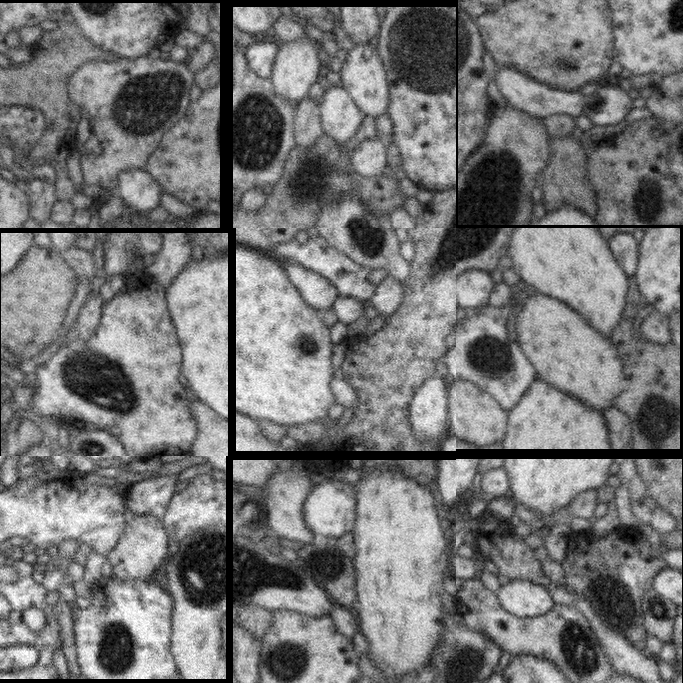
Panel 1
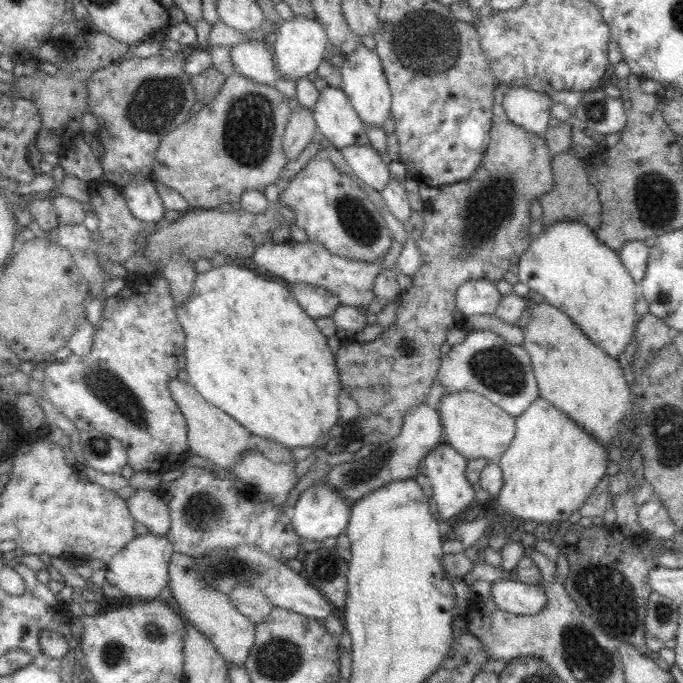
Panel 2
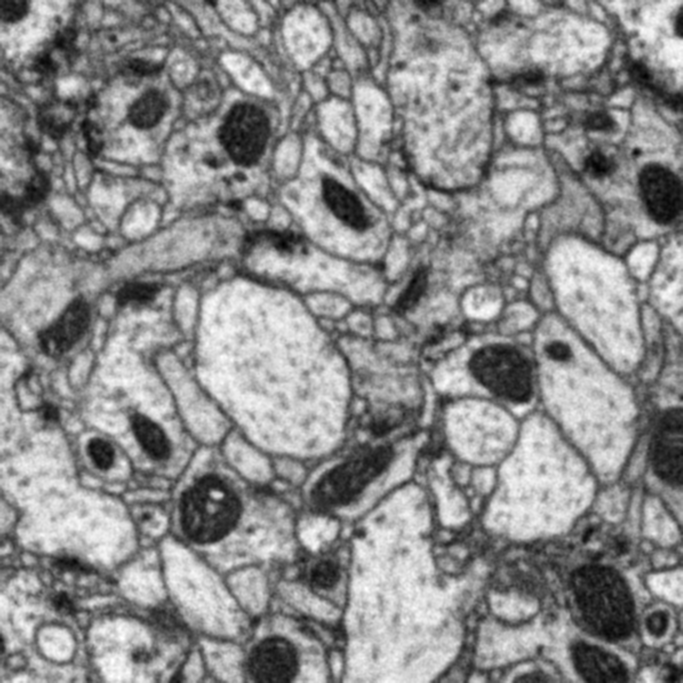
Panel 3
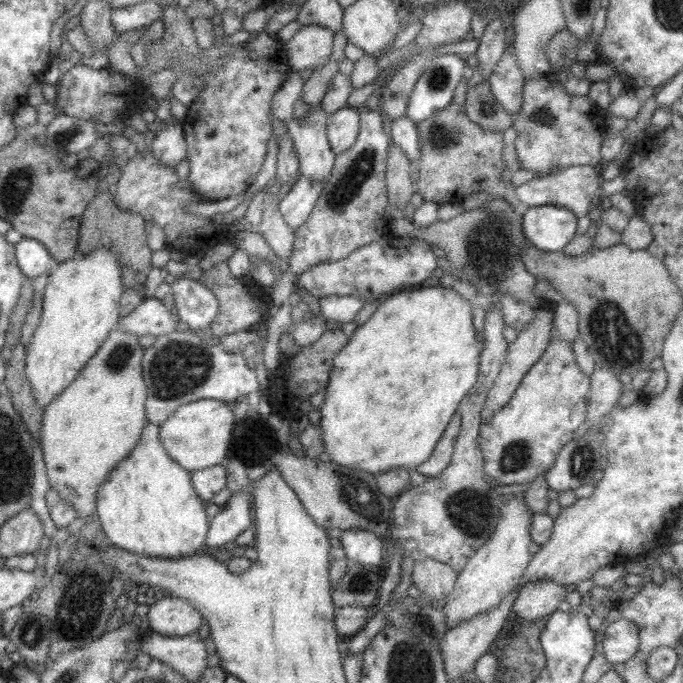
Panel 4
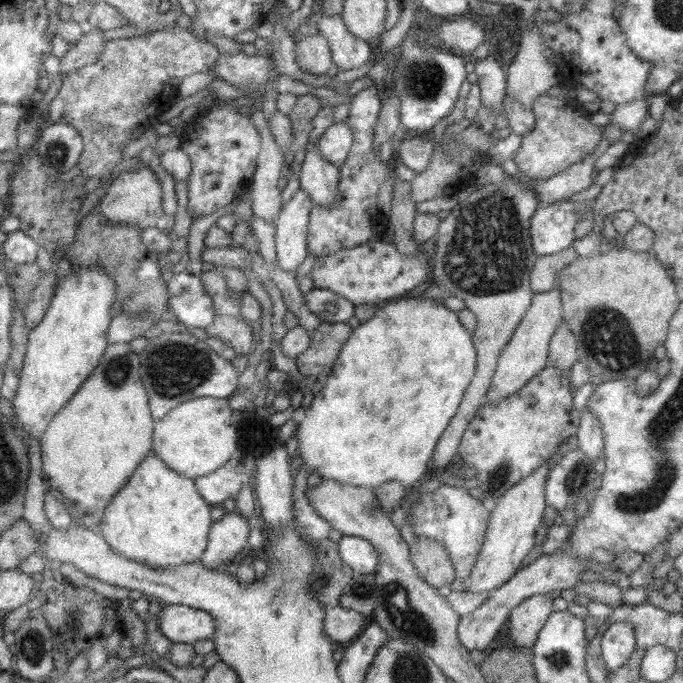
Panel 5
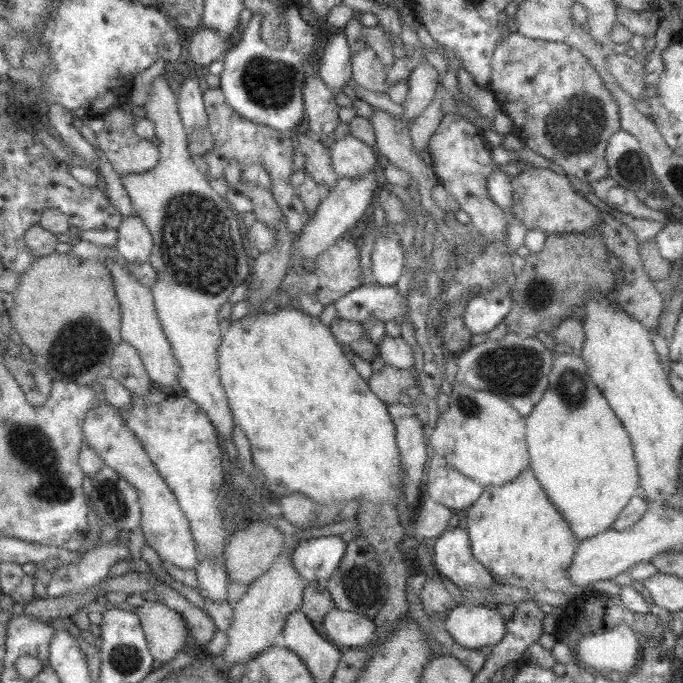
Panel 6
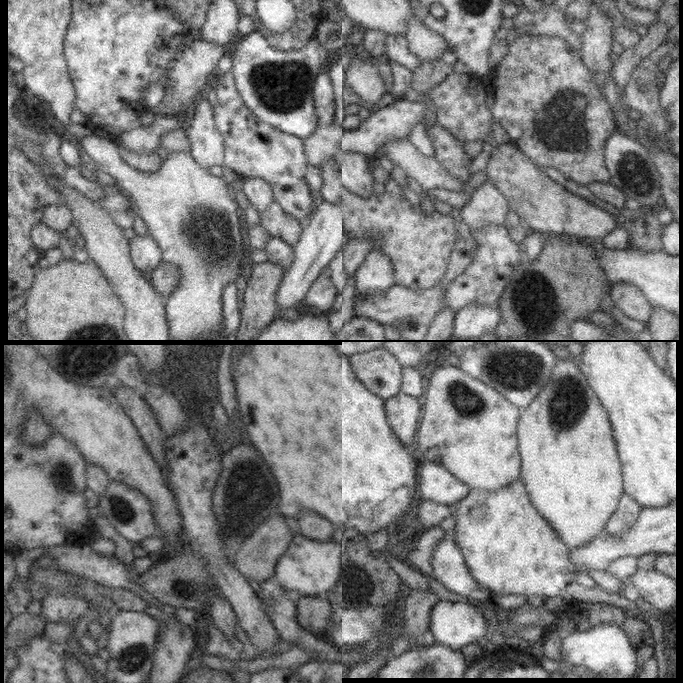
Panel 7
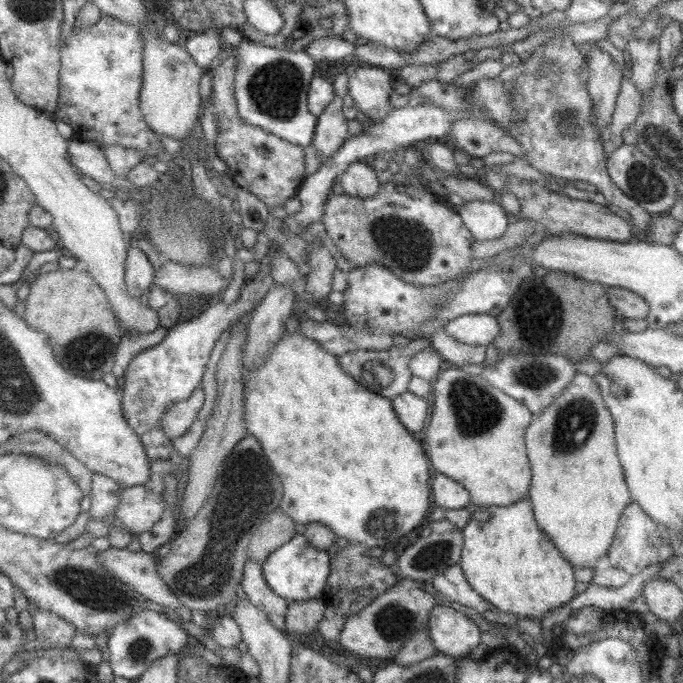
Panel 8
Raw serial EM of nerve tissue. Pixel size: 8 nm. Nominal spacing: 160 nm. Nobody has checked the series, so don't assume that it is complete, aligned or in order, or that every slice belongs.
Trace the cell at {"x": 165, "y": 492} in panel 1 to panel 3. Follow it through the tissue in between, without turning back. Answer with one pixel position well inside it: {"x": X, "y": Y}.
{"x": 151, "y": 520}

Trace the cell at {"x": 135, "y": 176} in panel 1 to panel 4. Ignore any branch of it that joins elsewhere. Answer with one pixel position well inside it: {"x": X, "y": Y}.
{"x": 551, "y": 229}

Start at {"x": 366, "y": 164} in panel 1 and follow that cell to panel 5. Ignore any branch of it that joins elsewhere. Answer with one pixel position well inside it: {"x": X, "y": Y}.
{"x": 292, "y": 224}

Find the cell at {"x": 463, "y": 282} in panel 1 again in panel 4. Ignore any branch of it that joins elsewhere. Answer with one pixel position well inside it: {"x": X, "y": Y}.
{"x": 195, "y": 305}

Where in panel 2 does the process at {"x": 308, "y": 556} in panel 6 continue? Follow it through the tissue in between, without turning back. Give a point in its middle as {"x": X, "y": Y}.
{"x": 320, "y": 513}

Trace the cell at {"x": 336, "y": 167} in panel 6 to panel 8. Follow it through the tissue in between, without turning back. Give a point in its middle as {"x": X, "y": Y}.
{"x": 359, "y": 181}

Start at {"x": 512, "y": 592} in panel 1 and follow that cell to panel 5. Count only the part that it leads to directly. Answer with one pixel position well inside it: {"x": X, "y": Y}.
{"x": 180, "y": 623}

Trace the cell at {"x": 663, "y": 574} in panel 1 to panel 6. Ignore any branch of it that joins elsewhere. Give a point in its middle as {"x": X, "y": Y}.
{"x": 667, "y": 592}

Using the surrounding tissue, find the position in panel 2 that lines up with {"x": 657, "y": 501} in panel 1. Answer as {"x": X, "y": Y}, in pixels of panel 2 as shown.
{"x": 659, "y": 498}

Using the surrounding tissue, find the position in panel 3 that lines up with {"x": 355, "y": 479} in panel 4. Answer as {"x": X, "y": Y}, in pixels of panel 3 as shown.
{"x": 327, "y": 479}

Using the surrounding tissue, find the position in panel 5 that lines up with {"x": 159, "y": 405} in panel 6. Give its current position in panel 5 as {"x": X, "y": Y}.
{"x": 523, "y": 405}

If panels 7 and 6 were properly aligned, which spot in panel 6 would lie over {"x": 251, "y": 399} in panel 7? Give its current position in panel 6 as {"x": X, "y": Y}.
{"x": 248, "y": 396}

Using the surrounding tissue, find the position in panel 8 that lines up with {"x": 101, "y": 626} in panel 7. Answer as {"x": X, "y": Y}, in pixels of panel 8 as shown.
{"x": 98, "y": 623}

